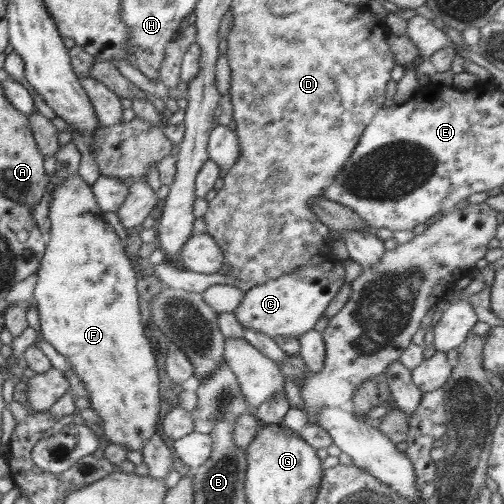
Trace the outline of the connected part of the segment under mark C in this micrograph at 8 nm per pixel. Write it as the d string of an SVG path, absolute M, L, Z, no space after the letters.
M325 260L318 266L307 264L290 274L282 274L278 279L269 279L266 283L250 288L233 313L243 328L263 332L272 339L275 336L299 337L316 326L344 284L346 277L343 261Z

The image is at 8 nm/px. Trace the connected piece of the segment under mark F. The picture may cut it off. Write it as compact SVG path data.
M74 174L66 178L60 186L57 186L52 192L52 202L50 202L50 241L45 247L45 253L42 257L39 269L36 272L37 282L34 288L34 304L38 310L40 320L41 336L46 339L58 354L65 356L70 363L71 370L80 378L89 394L90 408L98 413L103 422L100 422L100 428L109 443L123 444L128 450L142 450L145 442L157 433L156 423L160 410L159 380L158 369L156 368L156 358L152 354L150 342L144 336L144 326L140 324L142 316L138 310L138 290L137 274L134 271L132 263L126 255L129 247L124 247L123 241L116 235L115 230L110 224L105 222L104 214L96 203L96 198L91 190L91 186L86 184L79 174Z

